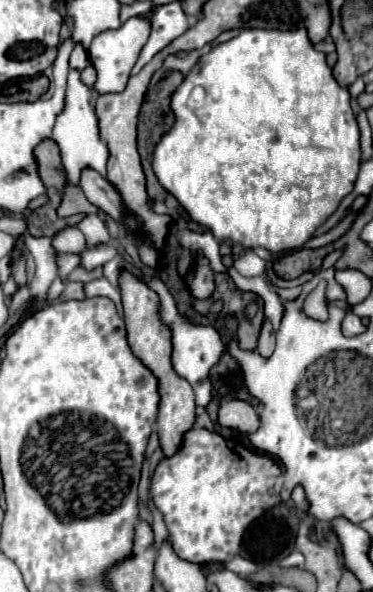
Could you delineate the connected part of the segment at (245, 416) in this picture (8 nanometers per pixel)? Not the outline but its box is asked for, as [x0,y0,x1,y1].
[219,400,259,434]

